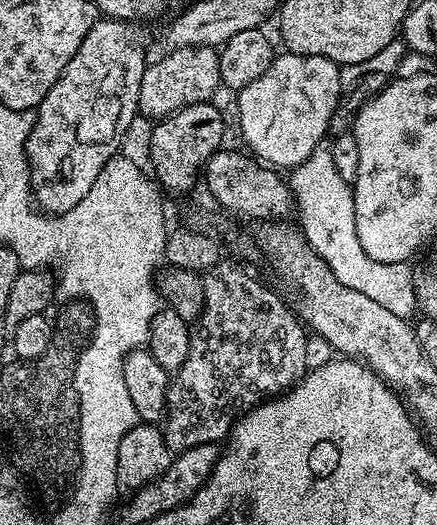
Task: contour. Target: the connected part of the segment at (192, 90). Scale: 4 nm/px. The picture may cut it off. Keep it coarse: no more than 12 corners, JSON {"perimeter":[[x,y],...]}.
{"perimeter":[[180,47],[151,60],[141,116],[161,119],[220,89],[218,49]]}

